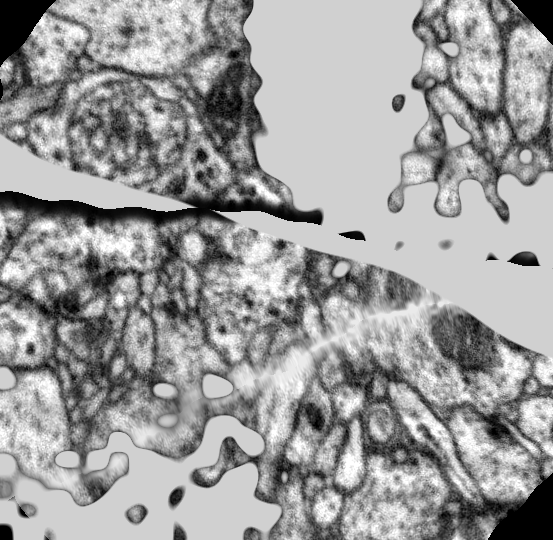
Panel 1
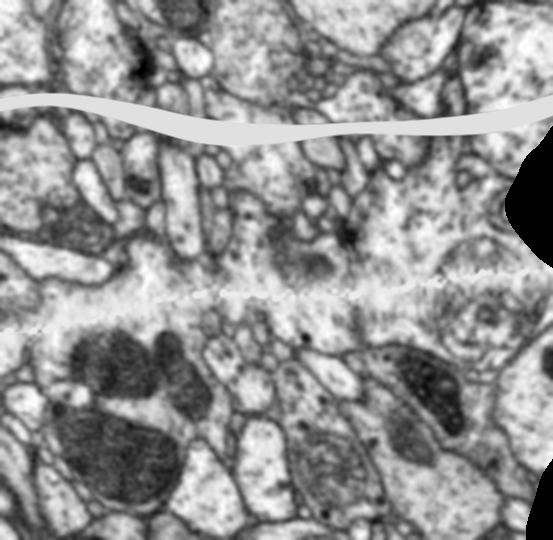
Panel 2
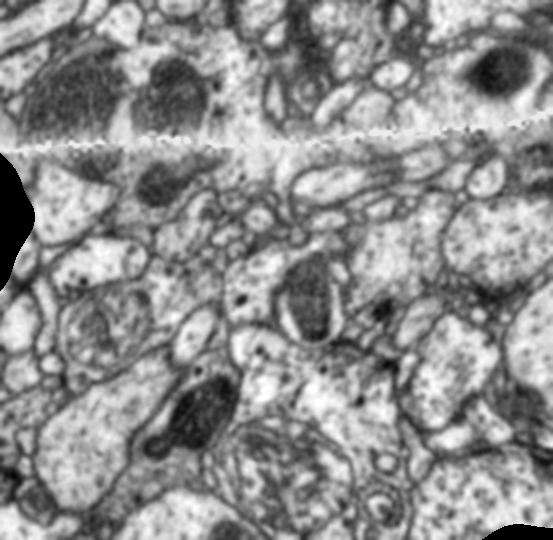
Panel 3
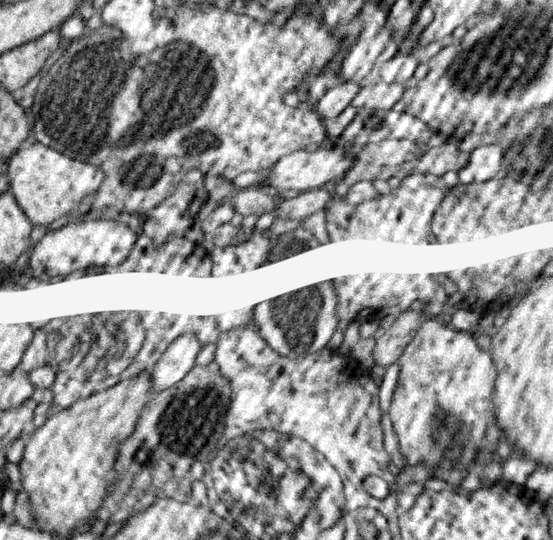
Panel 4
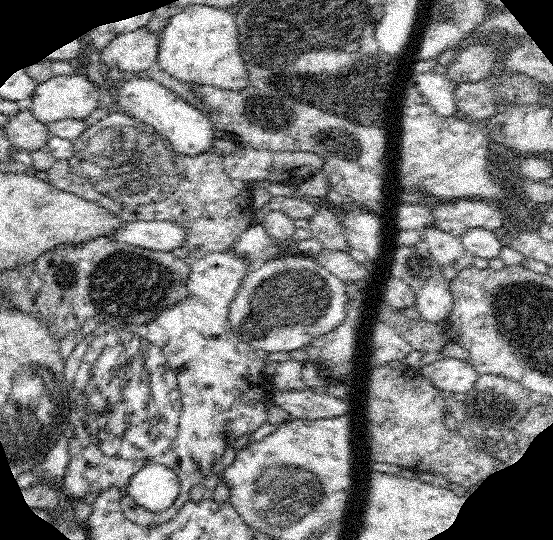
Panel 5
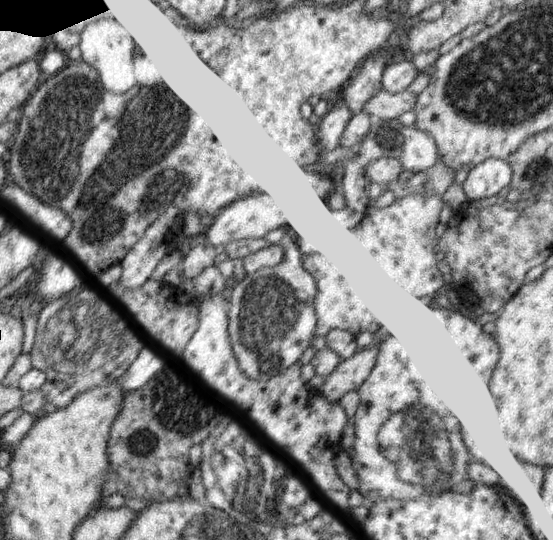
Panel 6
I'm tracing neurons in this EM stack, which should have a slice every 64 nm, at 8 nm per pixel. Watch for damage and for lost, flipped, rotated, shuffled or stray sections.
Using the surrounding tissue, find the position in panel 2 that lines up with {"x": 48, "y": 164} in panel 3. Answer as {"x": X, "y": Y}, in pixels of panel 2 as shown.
{"x": 167, "y": 510}

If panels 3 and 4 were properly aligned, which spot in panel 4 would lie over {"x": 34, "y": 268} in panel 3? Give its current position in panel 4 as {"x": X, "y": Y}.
{"x": 23, "y": 248}

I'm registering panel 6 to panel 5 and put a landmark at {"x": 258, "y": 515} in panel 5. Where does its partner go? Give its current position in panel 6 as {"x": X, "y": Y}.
{"x": 420, "y": 475}

